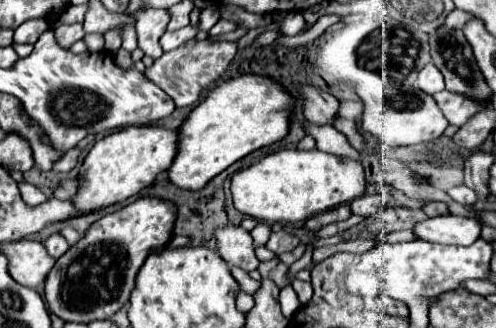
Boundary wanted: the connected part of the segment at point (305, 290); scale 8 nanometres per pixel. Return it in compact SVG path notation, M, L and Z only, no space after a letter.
M293 280L293 290L297 292L297 298L299 302L305 306L309 300L311 300L311 294L313 294L313 288L309 282L301 282L301 280Z

